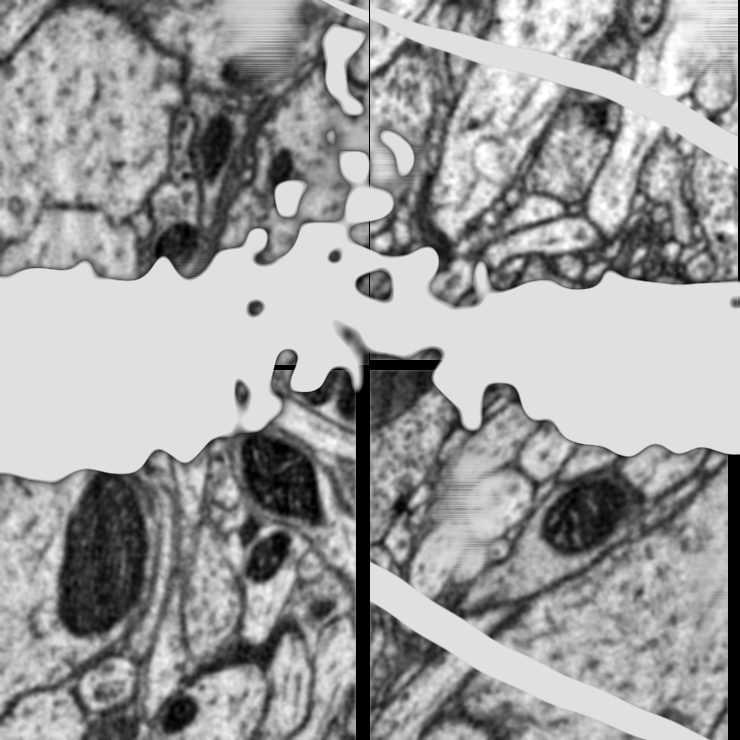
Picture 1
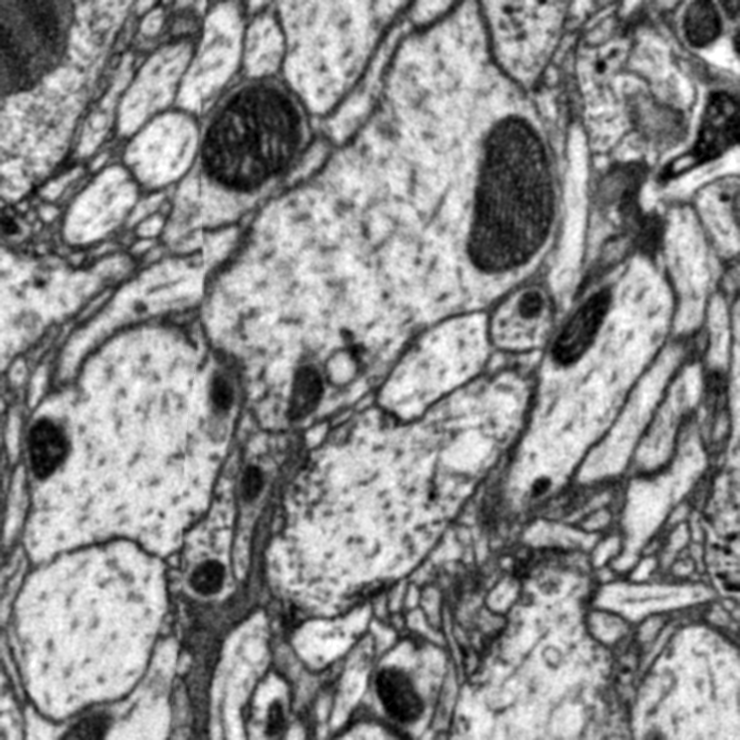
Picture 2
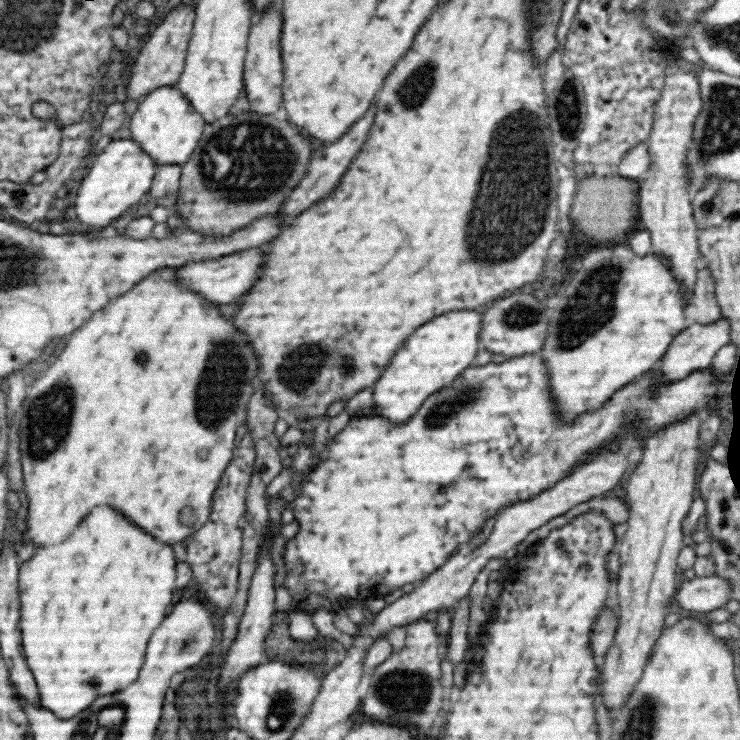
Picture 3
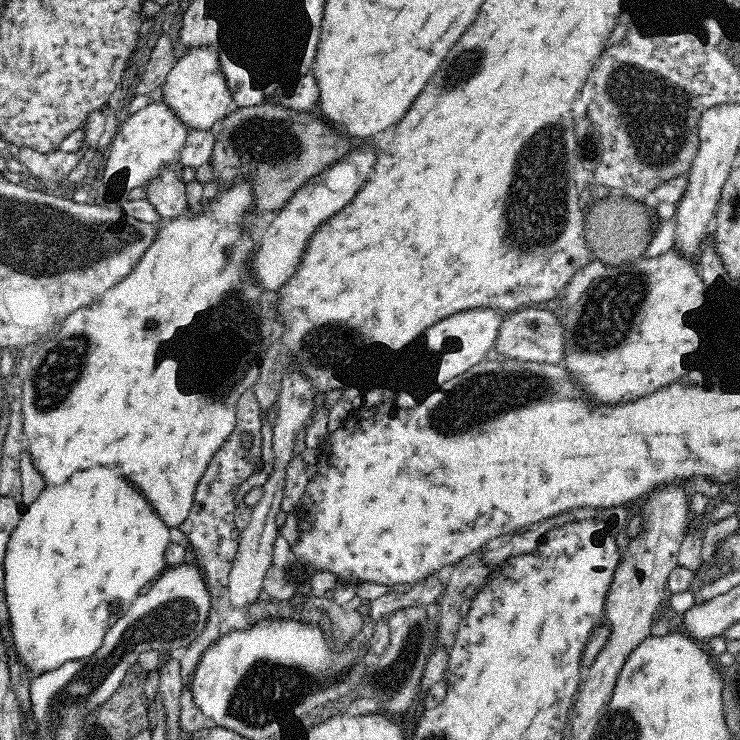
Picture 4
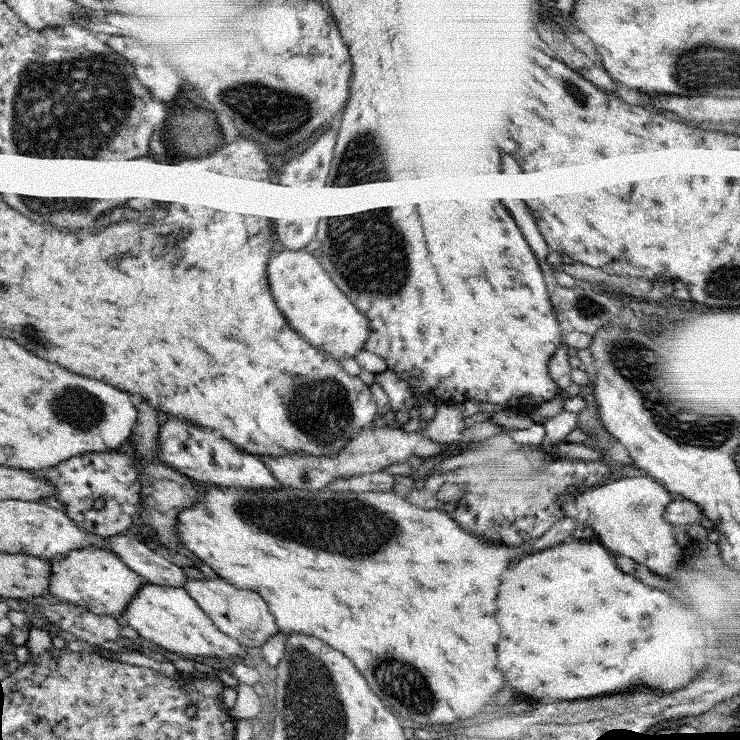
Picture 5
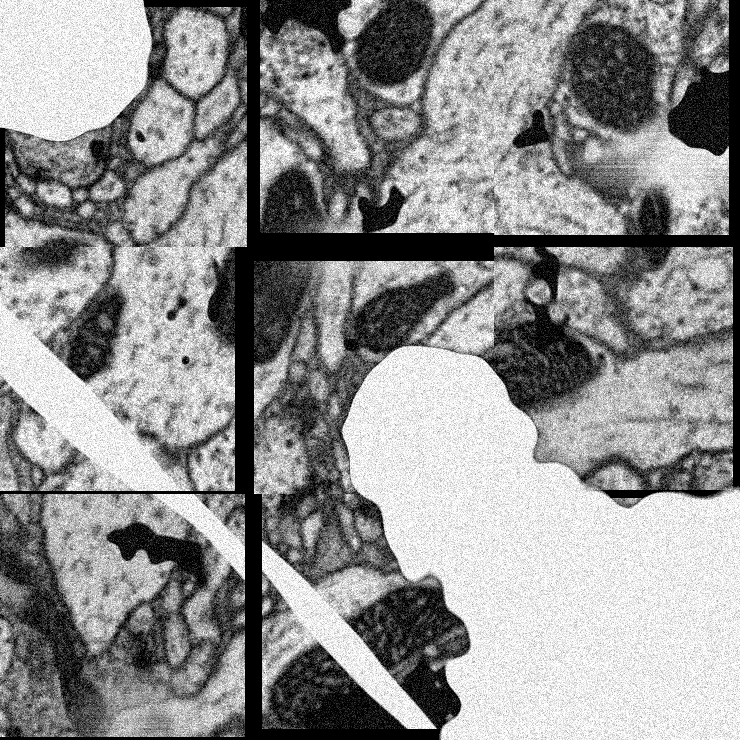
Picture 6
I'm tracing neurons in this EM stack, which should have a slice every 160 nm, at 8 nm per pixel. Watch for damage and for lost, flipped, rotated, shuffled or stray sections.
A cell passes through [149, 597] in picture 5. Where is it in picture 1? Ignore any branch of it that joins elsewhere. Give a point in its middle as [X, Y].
[433, 563]

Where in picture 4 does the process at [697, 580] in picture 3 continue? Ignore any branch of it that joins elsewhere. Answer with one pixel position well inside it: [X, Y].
[706, 621]

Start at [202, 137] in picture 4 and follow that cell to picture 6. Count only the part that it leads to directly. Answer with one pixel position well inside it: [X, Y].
[216, 109]

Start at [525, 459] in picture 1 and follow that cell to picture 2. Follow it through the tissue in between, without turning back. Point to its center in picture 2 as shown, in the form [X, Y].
[211, 60]

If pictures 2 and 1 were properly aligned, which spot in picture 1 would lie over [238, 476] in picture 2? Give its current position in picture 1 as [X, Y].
[213, 124]

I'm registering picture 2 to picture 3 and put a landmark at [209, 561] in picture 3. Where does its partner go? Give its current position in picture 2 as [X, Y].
[214, 554]

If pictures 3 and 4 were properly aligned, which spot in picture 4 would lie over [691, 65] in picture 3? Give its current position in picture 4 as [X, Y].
[717, 95]

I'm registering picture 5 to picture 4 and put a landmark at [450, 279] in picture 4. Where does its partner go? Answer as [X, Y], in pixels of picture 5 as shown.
[250, 325]

